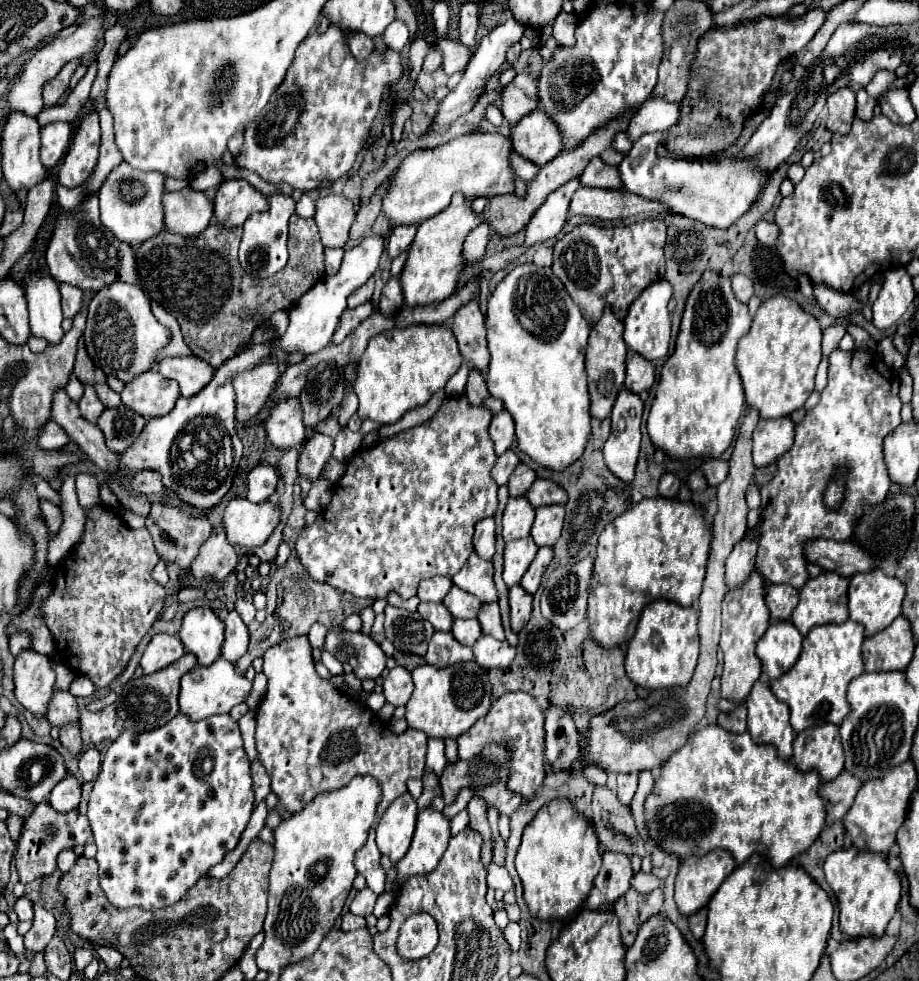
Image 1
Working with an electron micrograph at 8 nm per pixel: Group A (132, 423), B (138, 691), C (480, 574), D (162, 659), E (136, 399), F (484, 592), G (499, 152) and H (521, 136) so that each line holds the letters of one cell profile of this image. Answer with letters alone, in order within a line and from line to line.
A
B
C F
D
E
G
H

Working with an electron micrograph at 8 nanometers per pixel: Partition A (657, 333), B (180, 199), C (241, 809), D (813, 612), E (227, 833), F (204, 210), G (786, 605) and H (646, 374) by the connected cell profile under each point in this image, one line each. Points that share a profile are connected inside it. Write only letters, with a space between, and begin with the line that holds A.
A
B F
C E
D
G
H

